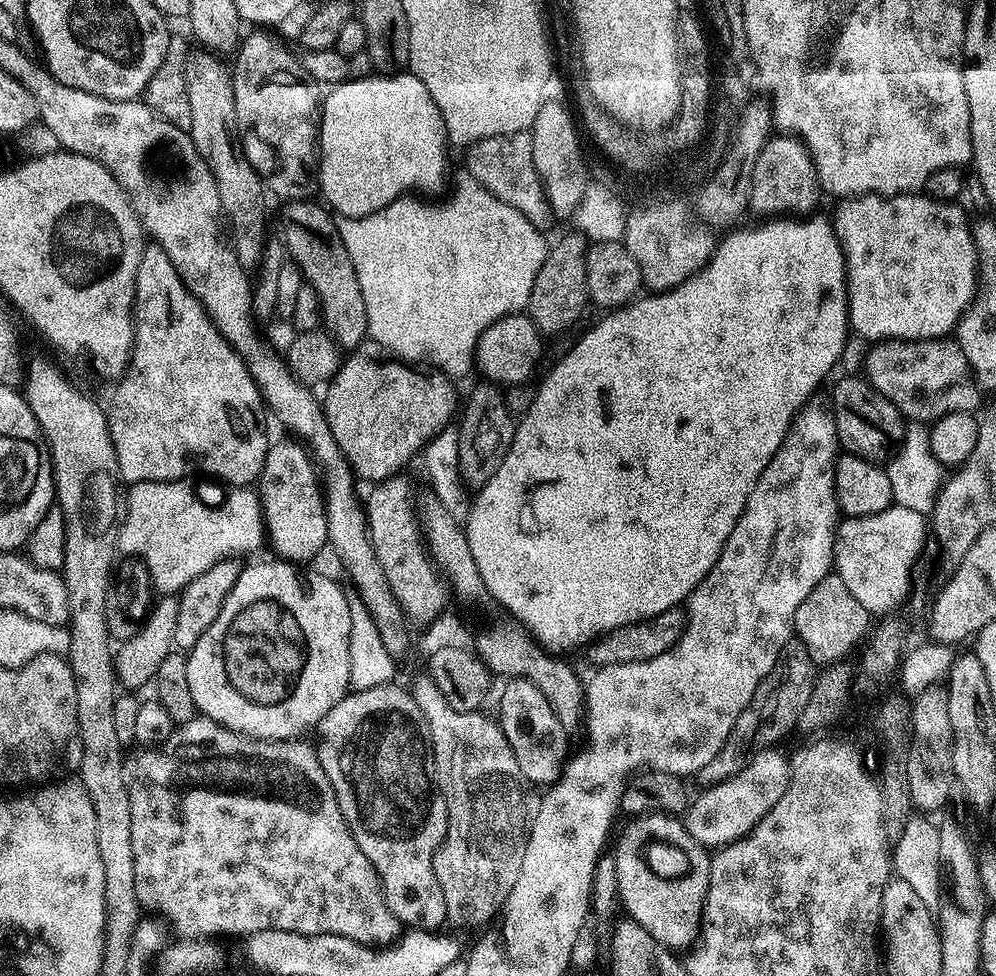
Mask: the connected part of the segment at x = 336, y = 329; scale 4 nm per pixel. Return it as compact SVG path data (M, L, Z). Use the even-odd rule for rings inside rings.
M288 202L284 208L282 237L287 245L291 263L300 267L307 287L318 294L320 319L327 332L344 350L353 350L365 343L368 336L366 302L362 302L362 286L358 286L358 274L354 274L354 262L346 254L346 246L336 229L336 220L327 207L316 202ZM329 216L329 217L328 217Z

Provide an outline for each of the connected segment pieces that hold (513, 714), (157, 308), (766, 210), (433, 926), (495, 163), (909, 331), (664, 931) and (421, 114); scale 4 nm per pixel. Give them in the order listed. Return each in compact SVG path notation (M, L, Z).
M509 679L500 696L500 729L510 742L510 750L514 750L514 758L518 758L520 773L529 785L544 784L551 786L560 779L564 771L568 752L569 733L564 731L562 722L554 718L554 710L550 710L550 702L542 698L542 690L538 686L530 686L525 680Z
M155 242L145 243L144 253L138 262L134 327L136 342L132 346L132 359L127 372L115 385L117 388L116 393L112 396L112 409L109 407L106 412L110 438L114 442L114 450L118 458L121 481L125 485L131 486L147 480L179 480L187 477L187 472L200 471L209 472L210 475L225 480L228 486L255 485L260 479L260 472L264 468L264 459L270 447L270 439L268 440L267 434L264 433L265 401L262 399L260 389L256 387L252 376L248 373L248 367L244 365L244 359L231 348L228 339L216 329L216 323L208 316L208 311L189 292L188 287L182 282L178 270L174 270L174 262L170 262L166 250Z
M773 135L755 166L751 211L761 212L761 217L764 218L772 218L777 214L808 214L815 209L812 207L819 202L820 196L822 197L820 179L807 145L798 136Z
M393 682L361 692L349 691L338 706L320 720L320 741L315 741L314 747L326 778L330 778L348 829L378 874L386 906L394 918L409 929L436 930L448 919L446 898L434 872L436 851L448 833L448 807L434 779L426 718L422 718L422 710L418 710L411 691L398 685Z
M515 132L509 136L482 138L478 142L467 145L468 164L466 171L476 179L494 198L506 202L506 206L514 206L518 214L522 214L535 228L547 229L547 224L554 220L552 207L544 193L538 170L534 166L534 150L532 149L532 133Z
M905 194L902 196L853 196L839 201L834 215L836 236L844 251L848 265L848 323L851 331L856 332L868 342L891 342L893 340L938 340L947 337L956 328L962 317L972 307L978 289L980 256L976 252L976 242L972 237L973 225L968 224L968 216L956 202L934 200L927 194Z
M650 812L637 816L624 828L616 844L616 873L618 874L618 897L622 908L635 924L641 924L659 944L669 950L685 949L696 939L700 927L700 911L704 908L706 890L710 882L709 849L690 834L683 819L676 814Z
M373 74L371 76L366 76L363 78L349 78L344 81L343 84L338 84L327 89L326 95L323 97L321 106L320 106L320 126L318 129L318 192L322 197L324 195L323 203L327 205L329 209L337 217L347 218L353 220L359 216L369 216L374 214L378 210L382 210L390 202L394 202L400 196L411 193L413 190L420 190L416 188L436 188L444 180L444 147L449 147L450 141L448 135L444 132L444 123L442 122L442 114L438 110L438 106L434 102L434 98L430 98L430 90L426 90L426 86L421 82L417 76L411 74Z

